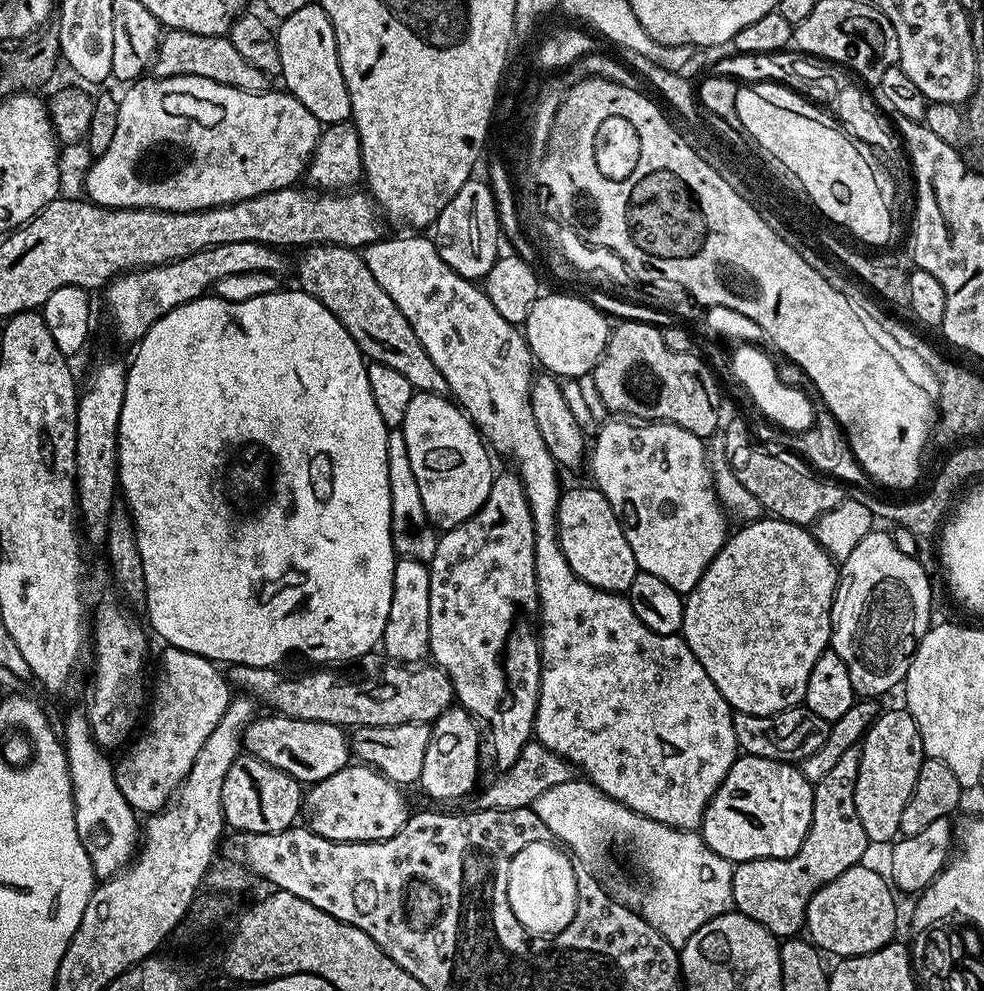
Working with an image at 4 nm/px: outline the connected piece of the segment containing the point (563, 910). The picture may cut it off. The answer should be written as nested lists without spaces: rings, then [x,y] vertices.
[[[529,839],[528,844],[522,846],[522,850],[518,850],[518,854],[514,854],[514,858],[510,862],[510,874],[506,878],[506,894],[510,902],[510,910],[514,910],[514,918],[518,918],[521,926],[531,936],[547,938],[557,936],[562,930],[566,930],[566,926],[570,926],[570,922],[574,922],[574,918],[578,914],[576,903],[580,900],[580,884],[576,881],[575,866],[577,867],[577,865],[574,863],[573,857],[563,847],[557,846],[547,839],[544,840]]]

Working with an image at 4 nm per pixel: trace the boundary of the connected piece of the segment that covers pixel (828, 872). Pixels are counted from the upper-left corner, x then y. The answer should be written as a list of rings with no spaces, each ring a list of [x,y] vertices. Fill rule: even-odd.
[[[859,747],[846,750],[842,759],[835,764],[826,778],[815,781],[812,793],[814,794],[814,810],[812,811],[812,825],[802,842],[802,846],[785,860],[747,860],[736,864],[732,869],[732,903],[735,911],[742,913],[746,918],[754,918],[766,930],[777,938],[792,938],[796,932],[805,927],[806,910],[810,906],[810,898],[822,886],[834,882],[846,870],[861,863],[865,859],[864,851],[870,848],[866,838],[866,830],[862,830],[862,821],[858,819],[858,806],[854,806],[854,786],[858,782],[858,766],[860,765]]]

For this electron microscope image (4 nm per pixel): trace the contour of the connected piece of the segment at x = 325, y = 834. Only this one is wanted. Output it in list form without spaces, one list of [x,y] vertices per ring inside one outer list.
[[[352,762],[348,767],[338,770],[338,774],[330,774],[330,778],[307,789],[302,800],[302,816],[303,819],[308,819],[305,820],[306,827],[310,831],[322,838],[330,838],[334,842],[369,844],[375,840],[389,840],[404,829],[404,823],[408,821],[410,815],[410,807],[408,808],[400,792],[403,792],[401,785],[386,779],[381,772],[369,768],[367,764]]]

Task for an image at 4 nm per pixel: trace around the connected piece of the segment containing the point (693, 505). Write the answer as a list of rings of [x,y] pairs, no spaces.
[[[612,418],[609,424],[601,426],[596,441],[590,444],[591,483],[622,517],[626,542],[630,542],[630,550],[634,550],[637,569],[662,578],[666,586],[674,586],[681,594],[698,586],[702,574],[730,535],[729,517],[718,495],[718,484],[712,481],[704,444],[701,437],[677,424],[633,422],[628,418]]]

